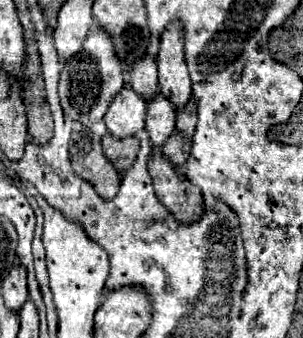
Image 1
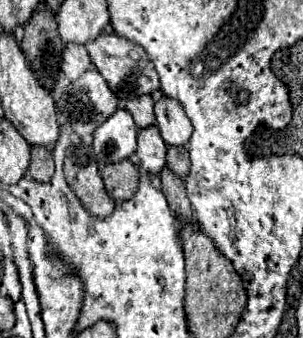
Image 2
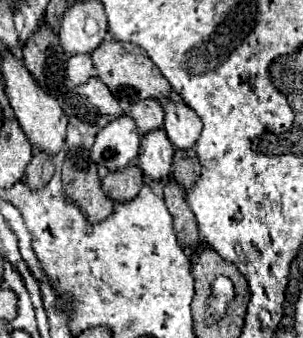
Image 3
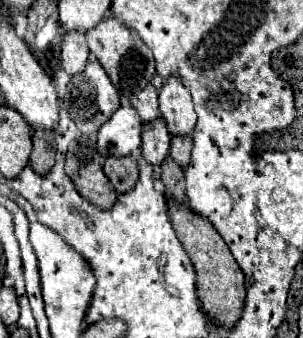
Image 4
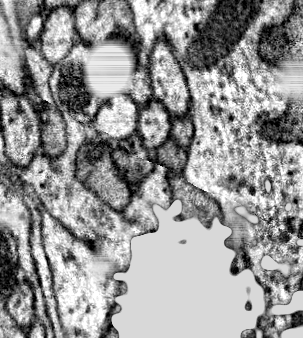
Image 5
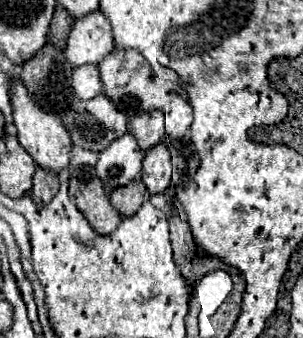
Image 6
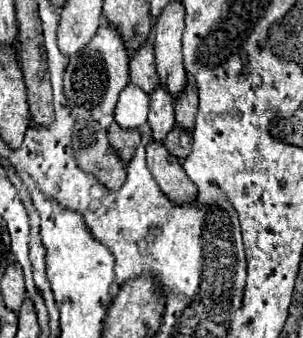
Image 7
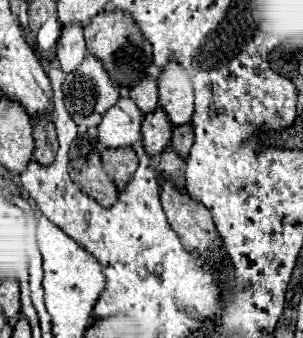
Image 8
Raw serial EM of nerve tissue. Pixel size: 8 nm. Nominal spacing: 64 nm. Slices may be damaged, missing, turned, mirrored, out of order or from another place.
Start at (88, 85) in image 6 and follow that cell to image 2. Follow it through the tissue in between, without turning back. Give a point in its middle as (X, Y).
(77, 63)

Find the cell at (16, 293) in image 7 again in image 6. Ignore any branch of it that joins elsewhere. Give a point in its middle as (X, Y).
(1, 316)

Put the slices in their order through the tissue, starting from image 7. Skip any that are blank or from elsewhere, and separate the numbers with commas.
7, 1, 5, 8, 4, 2, 3, 6

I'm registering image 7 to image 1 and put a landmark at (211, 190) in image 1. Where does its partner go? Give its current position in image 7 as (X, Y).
(209, 190)

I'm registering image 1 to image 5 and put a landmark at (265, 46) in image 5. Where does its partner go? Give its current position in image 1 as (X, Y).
(274, 50)

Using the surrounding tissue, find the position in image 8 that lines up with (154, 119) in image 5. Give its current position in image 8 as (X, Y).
(157, 119)

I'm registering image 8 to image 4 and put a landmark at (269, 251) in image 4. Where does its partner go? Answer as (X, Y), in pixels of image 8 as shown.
(268, 249)

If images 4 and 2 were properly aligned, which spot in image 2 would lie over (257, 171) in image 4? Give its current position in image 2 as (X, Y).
(252, 174)

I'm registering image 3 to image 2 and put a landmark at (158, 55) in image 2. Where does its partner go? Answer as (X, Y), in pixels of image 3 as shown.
(158, 52)

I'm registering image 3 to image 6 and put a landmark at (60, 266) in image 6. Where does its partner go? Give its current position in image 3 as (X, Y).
(55, 258)

